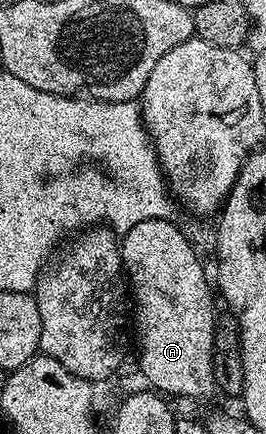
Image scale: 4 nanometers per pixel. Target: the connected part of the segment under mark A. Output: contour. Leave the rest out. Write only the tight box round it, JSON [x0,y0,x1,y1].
[120,218,217,399]

